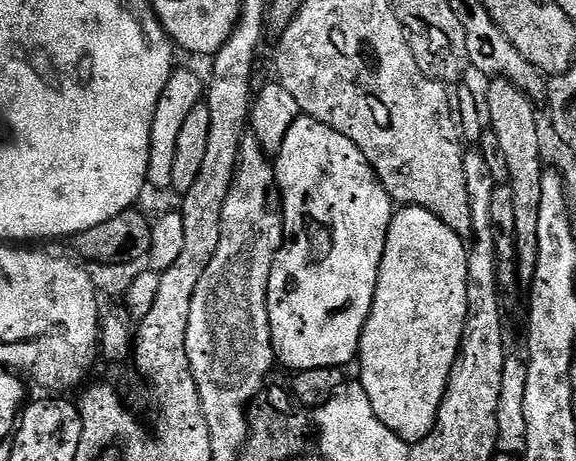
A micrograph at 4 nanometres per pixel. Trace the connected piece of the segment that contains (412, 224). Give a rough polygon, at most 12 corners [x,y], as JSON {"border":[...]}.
{"border":[[392,214],[357,379],[409,445],[467,320],[464,236]]}

